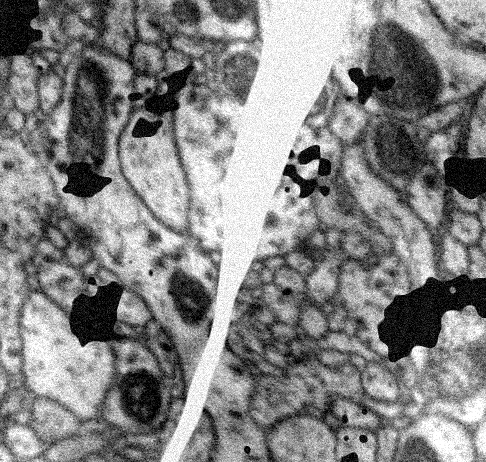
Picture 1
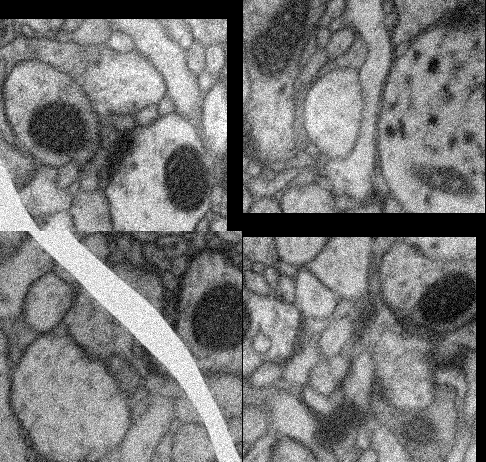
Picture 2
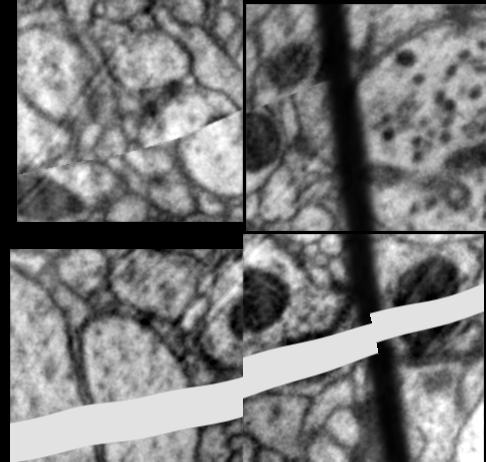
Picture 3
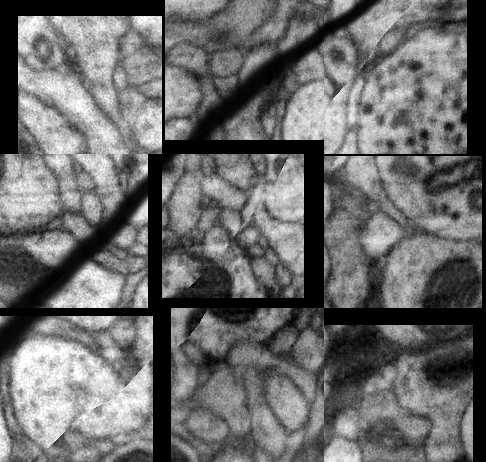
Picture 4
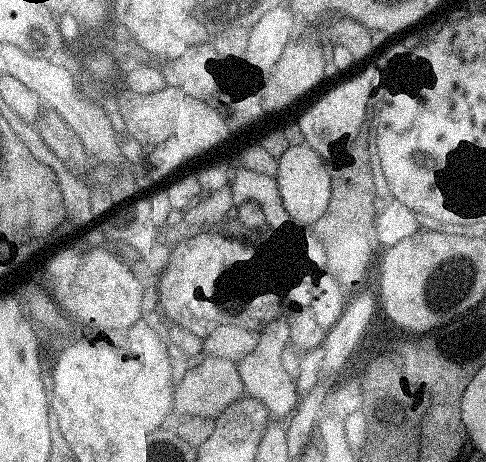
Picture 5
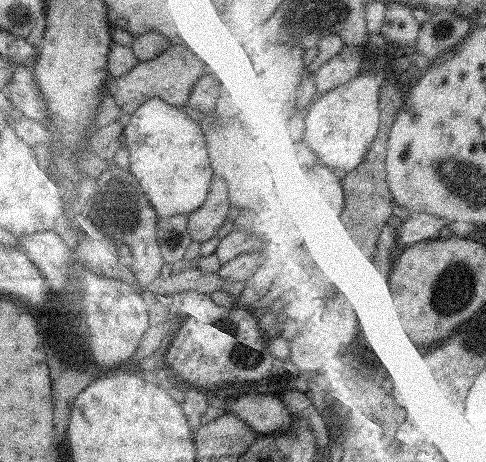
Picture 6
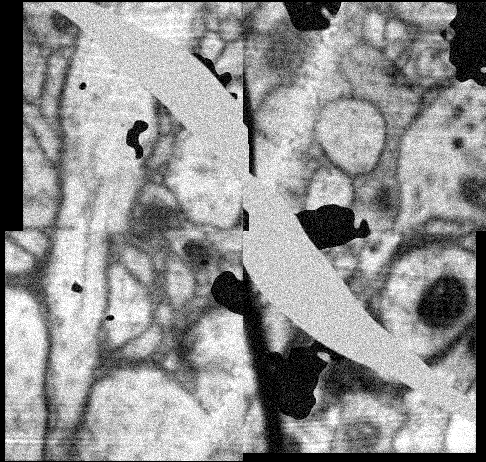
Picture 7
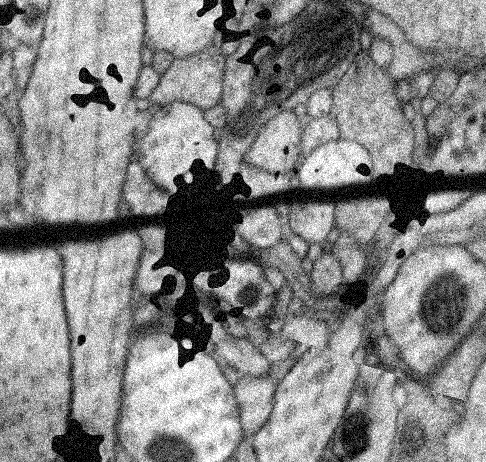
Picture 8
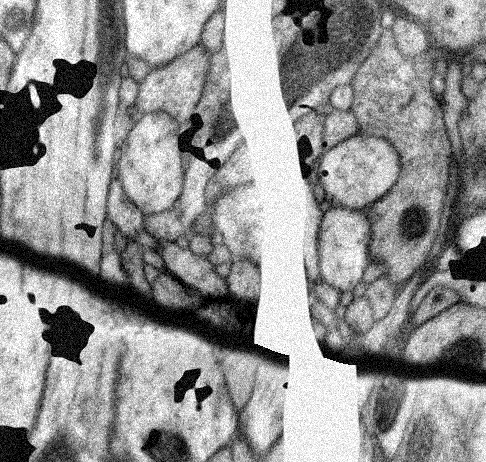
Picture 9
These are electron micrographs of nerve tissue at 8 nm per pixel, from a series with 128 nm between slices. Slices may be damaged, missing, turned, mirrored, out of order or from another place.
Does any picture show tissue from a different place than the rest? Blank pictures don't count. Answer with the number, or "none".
1

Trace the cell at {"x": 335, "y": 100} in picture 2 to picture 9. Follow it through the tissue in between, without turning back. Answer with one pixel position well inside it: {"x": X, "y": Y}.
{"x": 355, "y": 173}

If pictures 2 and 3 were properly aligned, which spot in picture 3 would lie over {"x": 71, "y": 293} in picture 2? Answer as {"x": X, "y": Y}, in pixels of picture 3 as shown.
{"x": 118, "y": 268}

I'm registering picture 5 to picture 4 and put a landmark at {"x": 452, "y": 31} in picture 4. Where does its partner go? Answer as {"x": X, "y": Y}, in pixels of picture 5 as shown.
{"x": 463, "y": 20}

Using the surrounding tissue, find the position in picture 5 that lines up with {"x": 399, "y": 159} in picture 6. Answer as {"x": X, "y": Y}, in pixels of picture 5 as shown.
{"x": 396, "y": 152}

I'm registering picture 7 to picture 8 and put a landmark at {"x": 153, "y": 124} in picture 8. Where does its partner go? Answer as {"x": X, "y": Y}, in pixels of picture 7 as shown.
{"x": 191, "y": 143}

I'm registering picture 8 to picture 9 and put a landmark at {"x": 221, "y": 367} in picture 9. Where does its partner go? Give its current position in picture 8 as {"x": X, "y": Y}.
{"x": 243, "y": 385}

